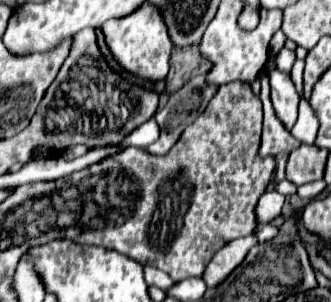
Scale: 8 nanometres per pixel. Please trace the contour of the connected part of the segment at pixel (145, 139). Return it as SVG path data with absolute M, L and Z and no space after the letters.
M149 119L147 123L143 123L139 129L135 129L133 133L129 133L121 143L117 143L115 147L129 147L129 145L135 145L135 147L149 147L153 141L157 141L159 137L159 127L155 123L155 119Z

